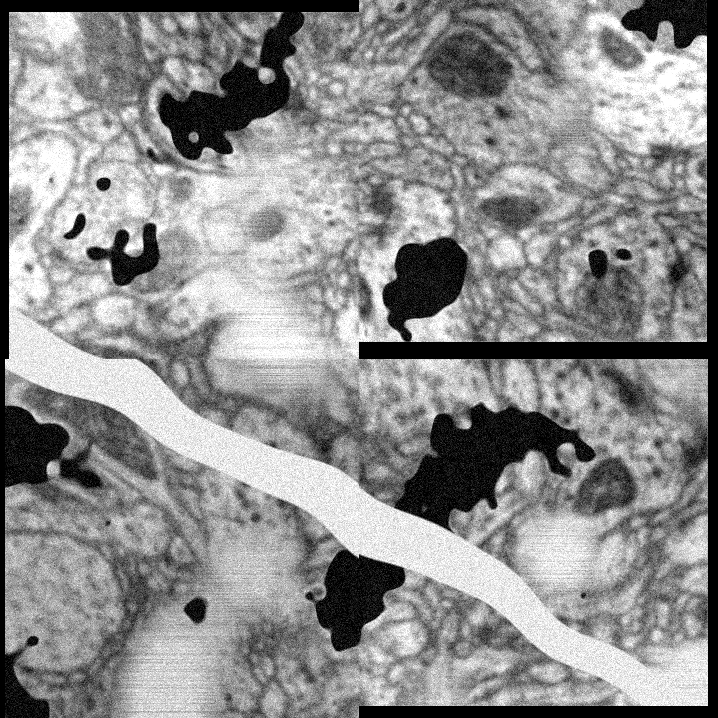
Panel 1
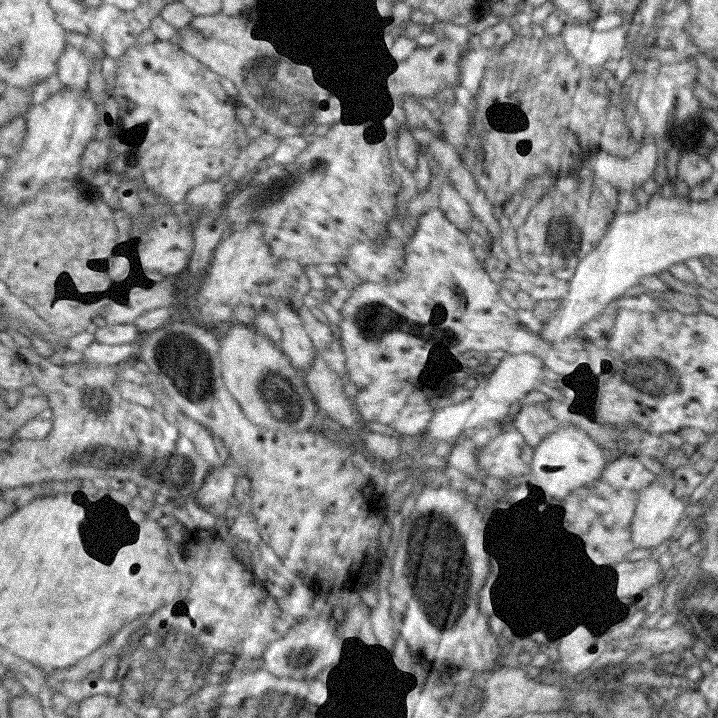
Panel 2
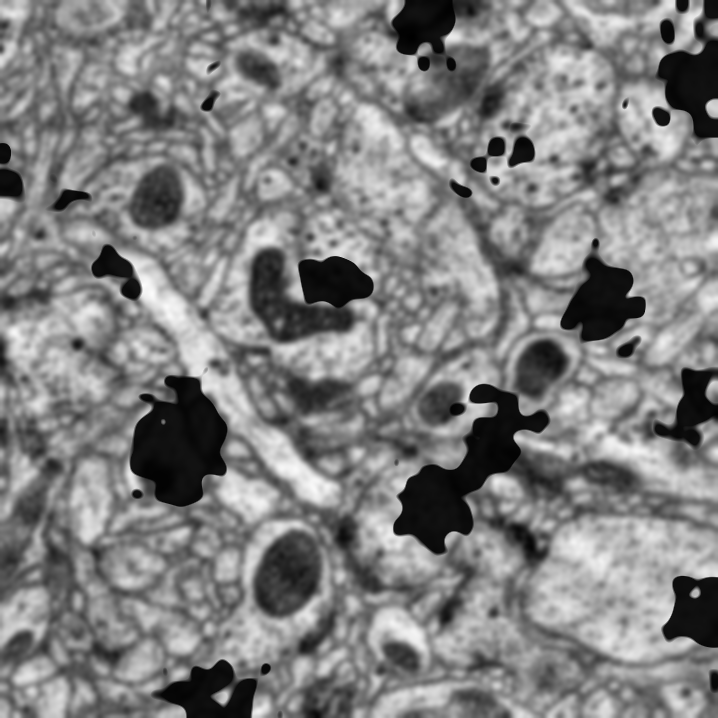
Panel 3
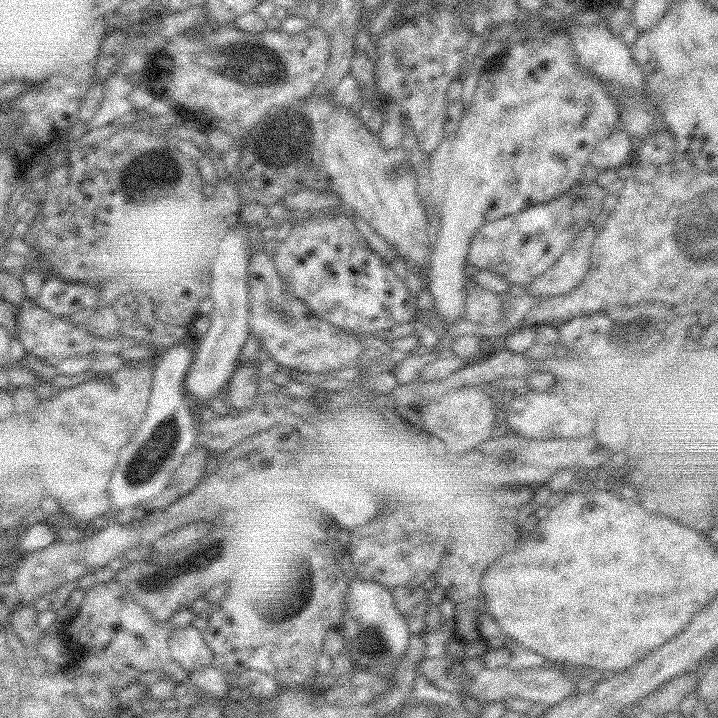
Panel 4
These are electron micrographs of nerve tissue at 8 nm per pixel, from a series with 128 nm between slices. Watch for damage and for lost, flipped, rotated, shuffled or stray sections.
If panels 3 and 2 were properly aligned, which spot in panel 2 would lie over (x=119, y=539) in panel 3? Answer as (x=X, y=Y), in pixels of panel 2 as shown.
(x=617, y=526)

